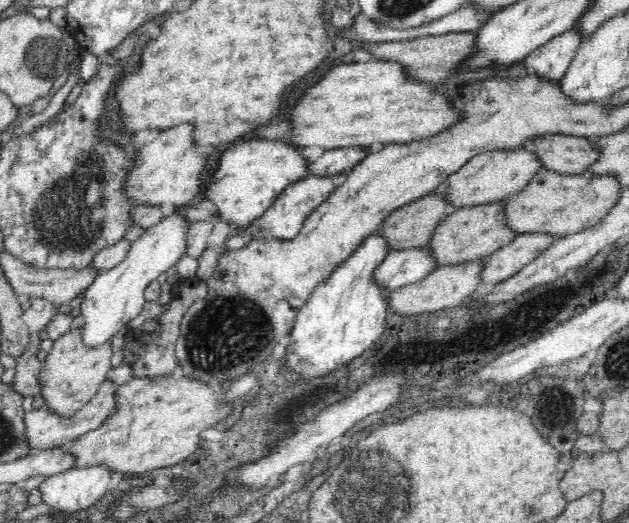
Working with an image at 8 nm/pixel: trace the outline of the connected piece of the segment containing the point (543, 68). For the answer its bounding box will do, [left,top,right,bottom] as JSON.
[523,30,582,82]

